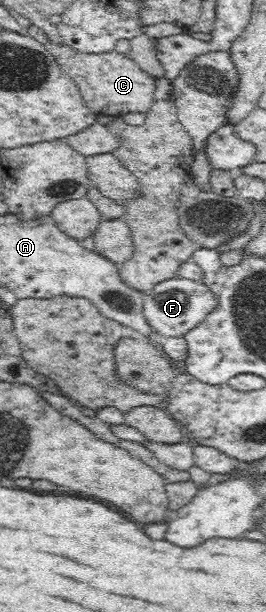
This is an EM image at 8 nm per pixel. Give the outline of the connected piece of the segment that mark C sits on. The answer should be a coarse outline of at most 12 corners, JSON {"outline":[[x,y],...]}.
{"outline":[[61,44],[57,65],[89,110],[146,113],[155,78],[127,54]]}

